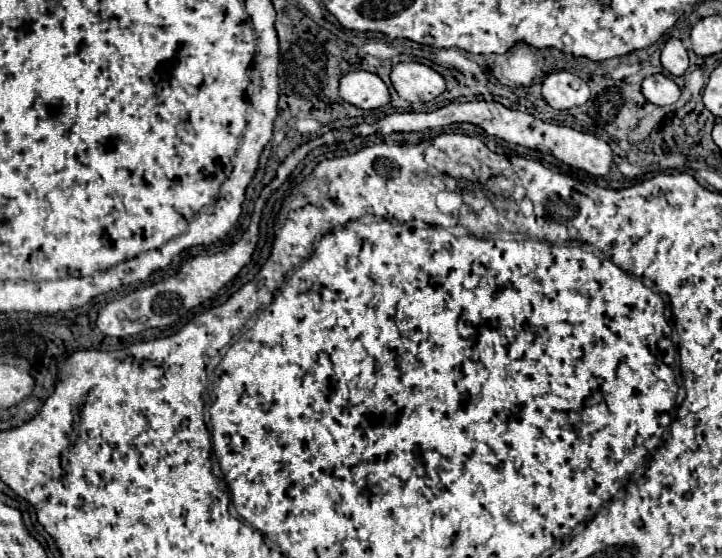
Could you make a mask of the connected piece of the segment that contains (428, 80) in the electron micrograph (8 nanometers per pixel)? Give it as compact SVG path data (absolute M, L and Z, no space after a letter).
M414 61L398 63L390 73L390 81L392 81L396 93L410 103L432 101L446 89L442 75L438 75L434 69L430 69L422 63L414 63Z

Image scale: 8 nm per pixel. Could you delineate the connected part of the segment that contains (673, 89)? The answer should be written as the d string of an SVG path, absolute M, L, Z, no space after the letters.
M656 73L642 81L642 95L654 105L672 105L680 97L680 87L672 77Z

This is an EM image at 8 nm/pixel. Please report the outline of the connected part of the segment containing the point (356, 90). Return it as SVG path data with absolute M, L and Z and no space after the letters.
M352 71L340 79L340 97L360 109L378 109L390 101L390 91L378 75Z

